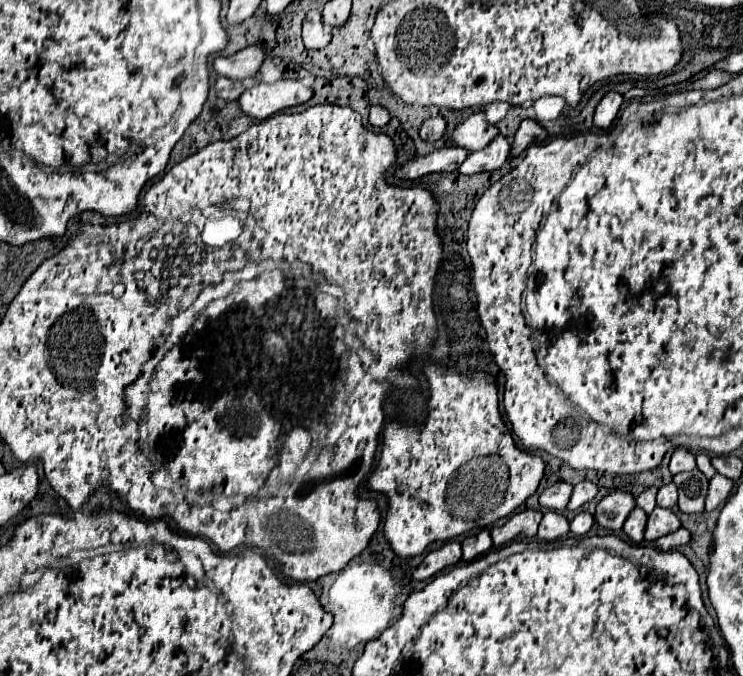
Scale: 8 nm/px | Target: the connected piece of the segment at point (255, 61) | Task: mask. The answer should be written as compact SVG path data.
M247 46L241 52L233 56L219 56L213 62L213 68L227 78L233 80L245 80L245 78L255 78L259 74L261 64L265 62L265 48L263 46Z

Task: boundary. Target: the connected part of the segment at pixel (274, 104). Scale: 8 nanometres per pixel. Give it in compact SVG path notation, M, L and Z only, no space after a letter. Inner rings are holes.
M279 80L273 84L257 84L245 90L239 98L239 106L245 114L265 120L285 108L301 106L313 98L313 88L301 84L299 80Z

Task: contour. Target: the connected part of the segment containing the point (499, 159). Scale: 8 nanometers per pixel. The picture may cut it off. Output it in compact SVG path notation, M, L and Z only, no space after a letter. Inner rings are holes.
M499 134L487 148L471 152L467 160L459 166L459 172L471 176L471 174L495 170L509 158L509 150L511 150L511 144L507 142L505 136Z

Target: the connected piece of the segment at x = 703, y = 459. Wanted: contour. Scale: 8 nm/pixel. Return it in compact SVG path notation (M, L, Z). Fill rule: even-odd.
M697 454L697 468L707 476L713 478L717 474L717 470L711 466L711 458L707 454Z

